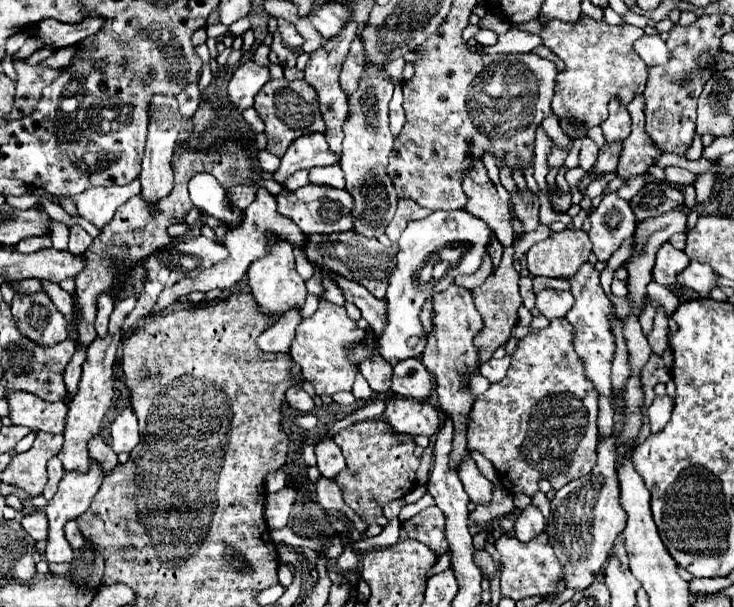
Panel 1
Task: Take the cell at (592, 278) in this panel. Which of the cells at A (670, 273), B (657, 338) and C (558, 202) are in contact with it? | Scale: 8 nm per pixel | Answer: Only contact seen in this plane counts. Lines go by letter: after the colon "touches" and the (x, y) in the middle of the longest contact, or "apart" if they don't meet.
A: apart
B: apart
C: apart

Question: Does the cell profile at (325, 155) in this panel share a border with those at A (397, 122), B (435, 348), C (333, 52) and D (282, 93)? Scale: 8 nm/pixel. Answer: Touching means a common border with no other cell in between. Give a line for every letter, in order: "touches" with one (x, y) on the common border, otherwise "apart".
A: apart
B: apart
C: touches (329, 146)
D: touches (300, 137)

